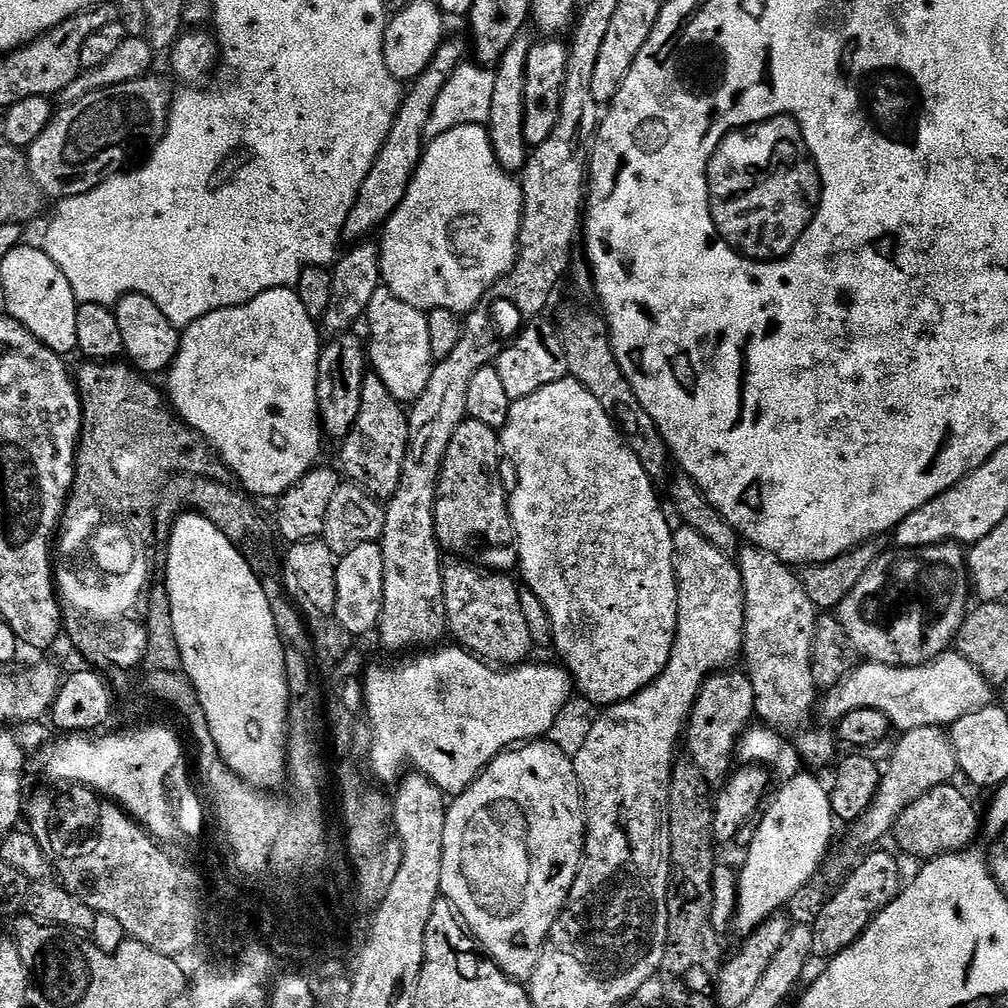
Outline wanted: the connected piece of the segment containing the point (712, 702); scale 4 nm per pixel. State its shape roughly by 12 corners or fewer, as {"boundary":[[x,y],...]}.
{"boundary":[[747,671],[709,676],[686,725],[687,755],[728,779],[756,716]]}

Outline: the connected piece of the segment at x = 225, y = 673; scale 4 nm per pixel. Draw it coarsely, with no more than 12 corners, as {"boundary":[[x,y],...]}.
{"boundary":[[167,537],[180,667],[227,768],[288,768],[285,644],[249,557]]}

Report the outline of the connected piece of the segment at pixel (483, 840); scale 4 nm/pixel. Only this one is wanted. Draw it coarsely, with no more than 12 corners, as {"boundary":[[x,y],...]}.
{"boundary":[[551,739],[448,804],[440,894],[514,980],[584,859]]}

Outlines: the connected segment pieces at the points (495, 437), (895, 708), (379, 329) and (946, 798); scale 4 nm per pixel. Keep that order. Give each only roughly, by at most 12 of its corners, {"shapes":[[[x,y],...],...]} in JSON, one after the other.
{"shapes":[[[497,429],[454,430],[436,486],[445,553],[517,567]],[[965,656],[860,662],[824,716],[878,710],[901,733],[951,726],[993,703]],[[386,286],[370,298],[366,356],[394,399],[434,367],[427,315]],[[949,782],[910,802],[896,844],[920,862],[973,847],[982,828]]]}

